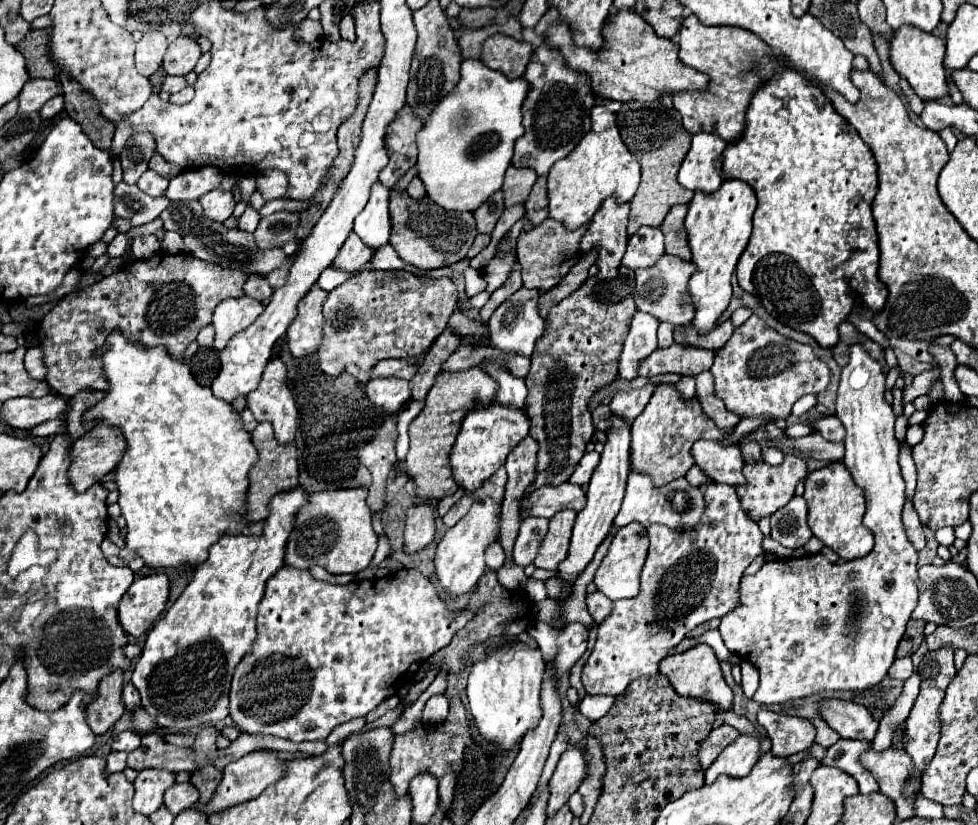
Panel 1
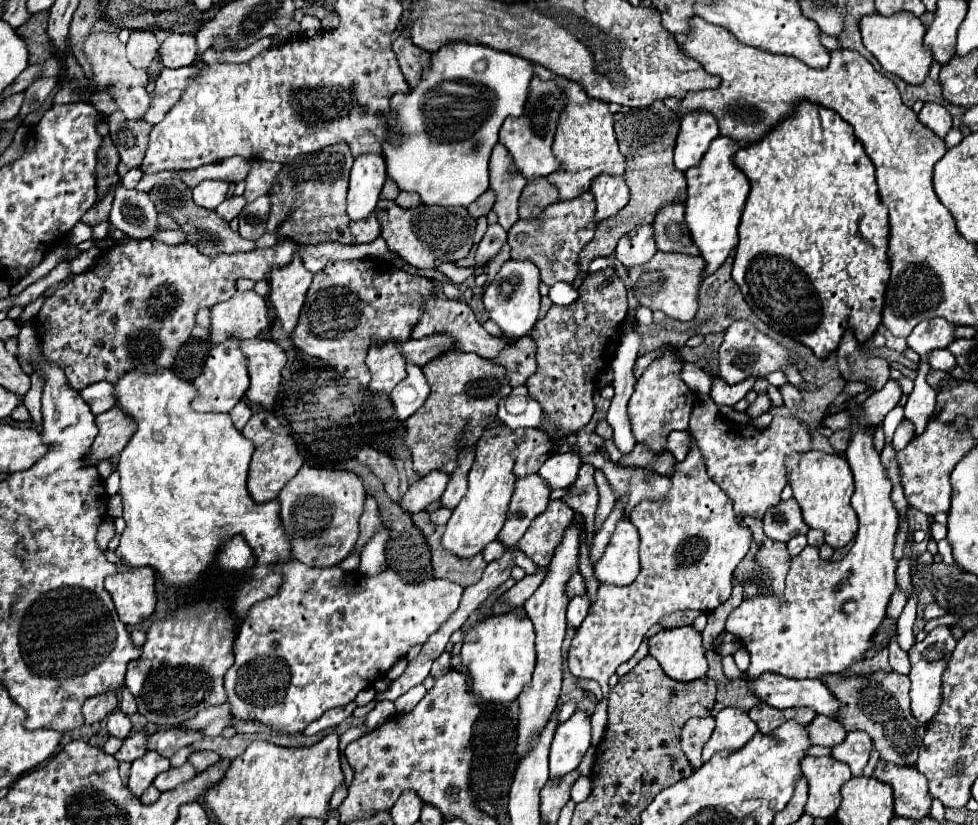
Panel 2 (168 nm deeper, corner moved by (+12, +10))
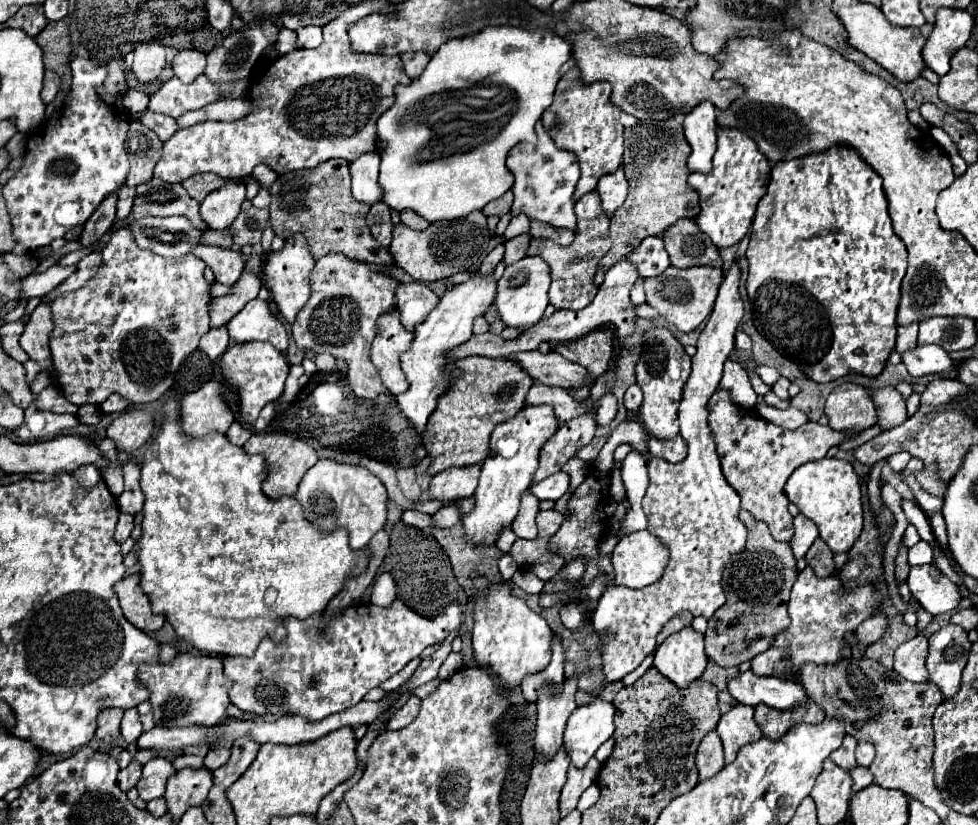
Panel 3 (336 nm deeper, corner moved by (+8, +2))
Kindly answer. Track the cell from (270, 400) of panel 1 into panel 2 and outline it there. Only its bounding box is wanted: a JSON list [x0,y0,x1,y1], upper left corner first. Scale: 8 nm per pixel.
[240,338,286,410]

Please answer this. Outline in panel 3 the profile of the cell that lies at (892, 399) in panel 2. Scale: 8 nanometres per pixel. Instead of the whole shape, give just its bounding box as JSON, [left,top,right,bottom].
[708,390,850,542]

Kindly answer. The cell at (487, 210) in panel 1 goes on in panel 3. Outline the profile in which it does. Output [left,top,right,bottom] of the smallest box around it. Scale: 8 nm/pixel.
[484,190,512,216]

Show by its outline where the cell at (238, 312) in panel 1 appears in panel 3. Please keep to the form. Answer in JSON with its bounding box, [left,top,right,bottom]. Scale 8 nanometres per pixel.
[226,298,288,352]

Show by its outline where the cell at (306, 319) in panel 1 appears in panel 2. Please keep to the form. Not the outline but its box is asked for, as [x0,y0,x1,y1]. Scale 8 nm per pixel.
[270,256,312,334]

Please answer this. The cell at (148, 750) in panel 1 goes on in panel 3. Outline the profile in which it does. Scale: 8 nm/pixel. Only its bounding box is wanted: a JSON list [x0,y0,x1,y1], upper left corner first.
[118,760,142,792]

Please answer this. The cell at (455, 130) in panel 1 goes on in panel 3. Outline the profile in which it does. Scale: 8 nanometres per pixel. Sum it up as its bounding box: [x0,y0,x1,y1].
[376,26,572,222]

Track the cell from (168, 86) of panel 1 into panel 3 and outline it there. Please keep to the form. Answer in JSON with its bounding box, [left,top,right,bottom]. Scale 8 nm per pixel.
[148,76,248,118]

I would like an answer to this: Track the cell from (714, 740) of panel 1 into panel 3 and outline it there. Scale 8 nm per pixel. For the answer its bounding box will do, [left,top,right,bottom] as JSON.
[696,732,724,780]

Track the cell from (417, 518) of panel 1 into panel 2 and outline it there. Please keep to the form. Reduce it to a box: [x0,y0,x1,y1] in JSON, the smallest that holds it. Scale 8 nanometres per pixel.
[400,472,448,514]

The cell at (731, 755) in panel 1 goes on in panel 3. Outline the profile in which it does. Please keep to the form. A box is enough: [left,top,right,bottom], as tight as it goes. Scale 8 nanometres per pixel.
[716,704,762,764]

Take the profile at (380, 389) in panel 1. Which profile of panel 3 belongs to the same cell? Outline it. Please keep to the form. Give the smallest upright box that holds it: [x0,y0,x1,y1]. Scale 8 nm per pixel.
[372,308,412,394]

